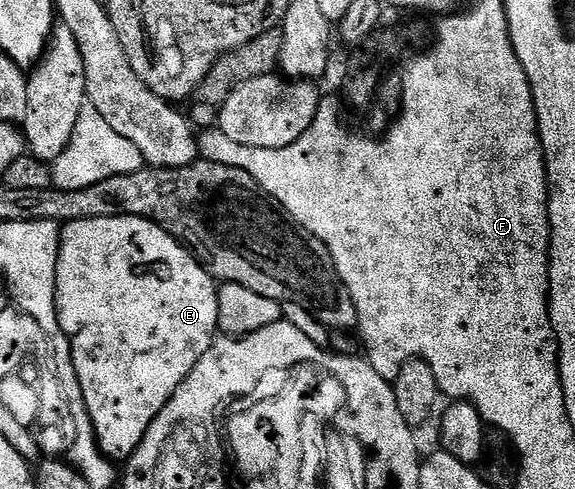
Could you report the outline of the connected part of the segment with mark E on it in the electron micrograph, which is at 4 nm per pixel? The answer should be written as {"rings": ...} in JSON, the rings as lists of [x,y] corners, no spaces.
{"rings":[[[96,217],[81,219],[65,224],[61,228],[58,240],[58,264],[56,265],[56,310],[60,329],[70,338],[70,352],[76,369],[76,377],[80,381],[80,389],[84,393],[84,405],[88,405],[88,413],[92,417],[94,435],[98,438],[98,448],[111,461],[125,461],[130,454],[144,441],[144,433],[152,421],[168,405],[172,393],[192,373],[196,361],[204,357],[204,353],[212,345],[219,334],[218,329],[218,288],[219,284],[205,269],[198,264],[198,258],[186,248],[176,237],[172,237],[160,225],[148,221],[144,217]]]}

